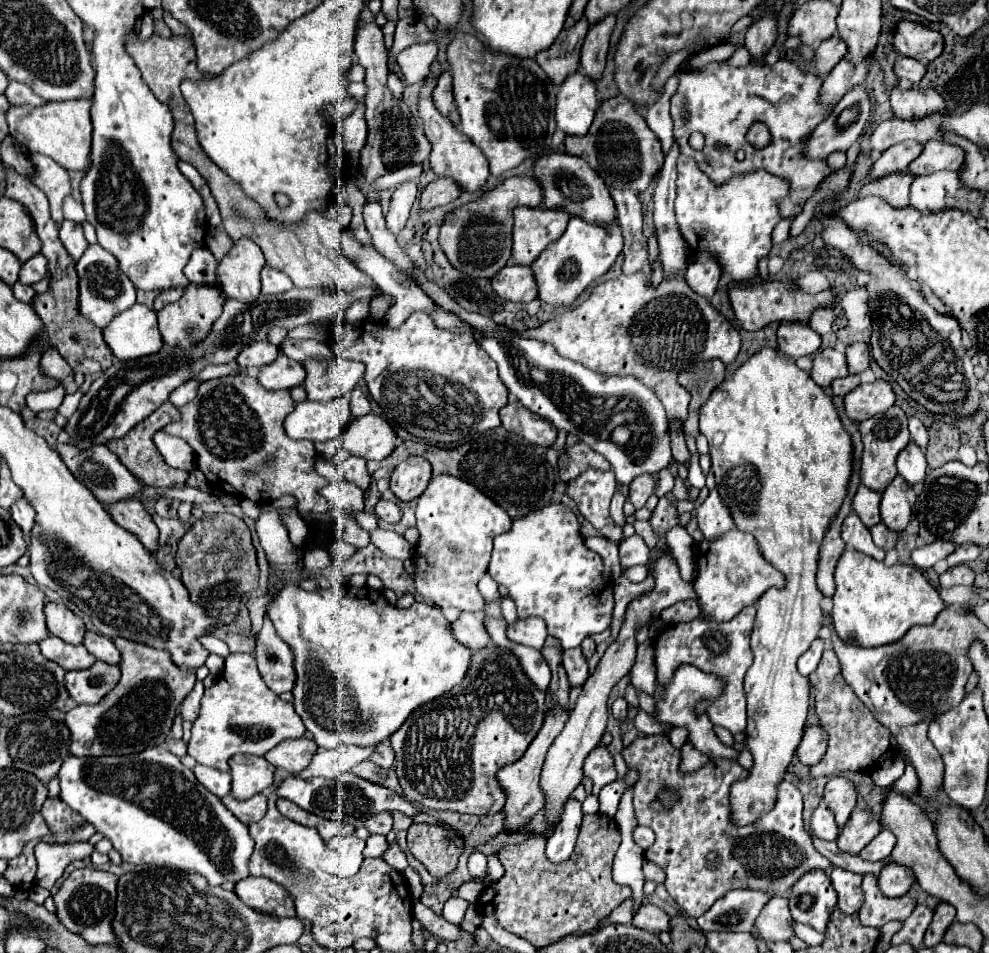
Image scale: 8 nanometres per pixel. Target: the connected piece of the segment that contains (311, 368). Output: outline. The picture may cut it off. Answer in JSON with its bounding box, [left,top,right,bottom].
[304,356,364,400]

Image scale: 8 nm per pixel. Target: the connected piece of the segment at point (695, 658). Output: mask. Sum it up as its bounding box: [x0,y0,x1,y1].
[654,606,756,734]

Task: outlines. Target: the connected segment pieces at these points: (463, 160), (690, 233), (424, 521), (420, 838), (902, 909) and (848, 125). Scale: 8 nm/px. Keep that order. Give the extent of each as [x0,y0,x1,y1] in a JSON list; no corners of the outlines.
[[418,74,490,192],[676,154,788,282],[414,476,512,612],[408,824,464,878],[858,874,916,928],[804,84,872,160]]

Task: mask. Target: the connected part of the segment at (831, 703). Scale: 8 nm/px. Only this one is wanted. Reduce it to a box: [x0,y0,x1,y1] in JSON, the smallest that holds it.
[808,650,896,776]

